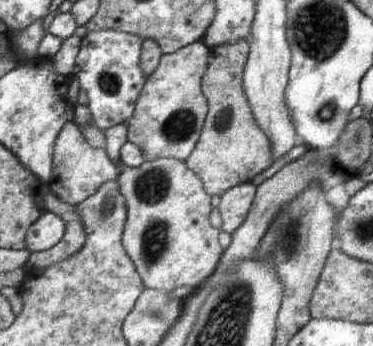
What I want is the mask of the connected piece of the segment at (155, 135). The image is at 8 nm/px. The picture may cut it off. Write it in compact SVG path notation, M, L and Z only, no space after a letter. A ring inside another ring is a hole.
M196 41L184 46L170 54L162 54L156 71L147 77L147 83L135 106L134 117L127 122L130 128L127 133L127 141L142 150L145 161L158 158L176 158L186 160L194 151L200 137L204 121L208 113L208 102L202 93L202 77L209 66L211 52L201 41Z

